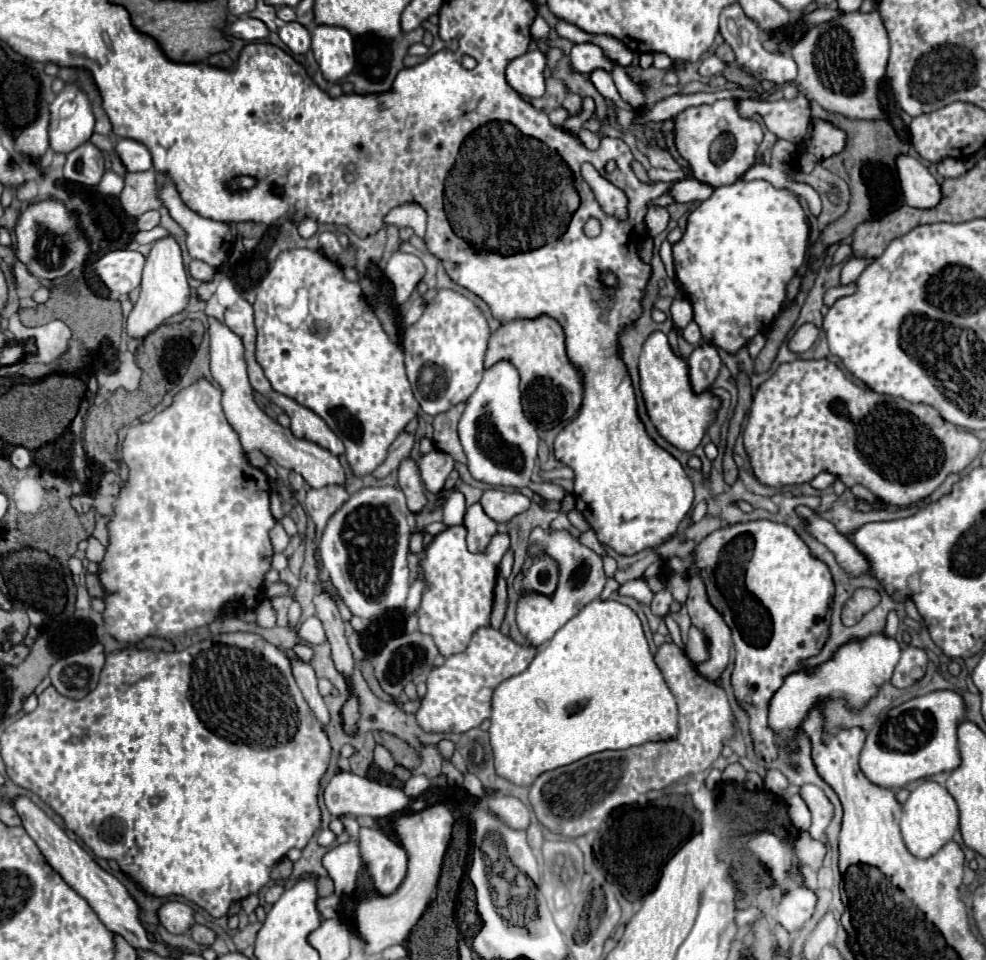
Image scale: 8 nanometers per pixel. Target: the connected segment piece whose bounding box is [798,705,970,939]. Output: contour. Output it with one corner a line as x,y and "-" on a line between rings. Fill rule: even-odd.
814,705
804,721
798,727
798,735
810,739
812,745
812,761
816,765
818,775
834,789
838,795
844,815
842,827
838,837
838,867
844,873
850,865
862,863
878,867
894,887
902,889
902,893
924,911
926,919
936,925
942,935
950,935
952,939
958,937
960,927
970,927
968,923
968,909
960,901
960,885
962,885
962,867
964,867
964,853
958,843
946,843
934,857
920,859
910,855
900,829
900,803
896,801
890,789
878,787
870,783
860,767
858,757
864,747
866,733
861,728
842,729
836,735
824,735
824,709
822,705
-
954,893
954,901
952,901

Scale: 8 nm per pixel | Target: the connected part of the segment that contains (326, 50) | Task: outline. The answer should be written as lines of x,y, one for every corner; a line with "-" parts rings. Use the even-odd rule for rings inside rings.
316,25
312,29
312,51
328,81
338,81
356,67
354,35
344,27

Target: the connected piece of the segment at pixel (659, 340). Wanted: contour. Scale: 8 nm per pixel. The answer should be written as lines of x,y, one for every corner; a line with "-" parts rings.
660,331
652,333
640,355
640,391
650,421
656,431
674,447
682,451
692,451
700,445
704,431
714,421
714,411
718,409
718,399
706,391
696,395
690,387
688,365
682,357
676,357
668,345
668,337

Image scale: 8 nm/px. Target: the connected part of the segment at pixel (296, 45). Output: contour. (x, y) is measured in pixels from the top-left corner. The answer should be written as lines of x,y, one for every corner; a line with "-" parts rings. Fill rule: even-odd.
290,21
290,23
284,23
284,27
280,27
278,31
280,39
290,47
290,51
294,55
300,55
300,53
306,53
310,49
310,33
308,29
298,23
298,21

